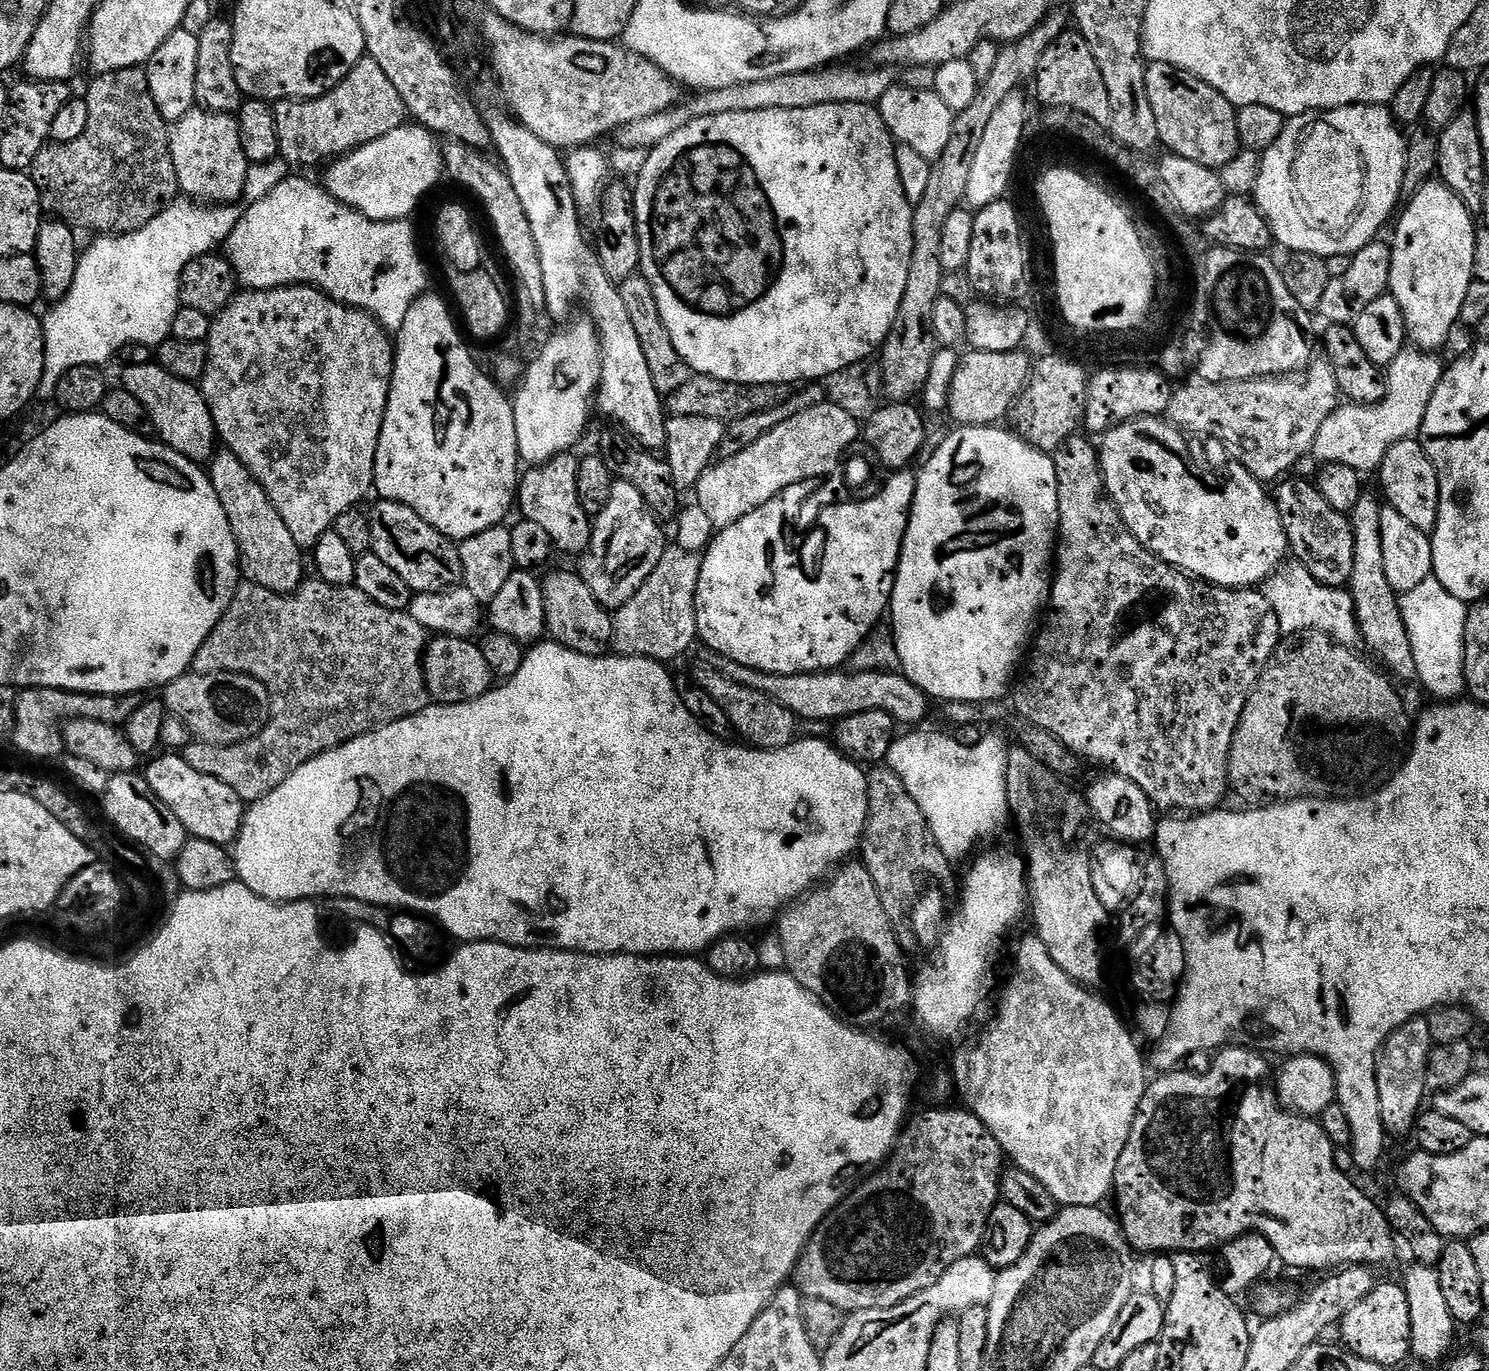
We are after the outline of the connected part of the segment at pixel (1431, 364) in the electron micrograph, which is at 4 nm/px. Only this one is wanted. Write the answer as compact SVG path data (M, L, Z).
M1423 350L1400 352L1386 369L1386 398L1377 404L1348 402L1343 405L1345 408L1337 407L1333 410L1326 422L1322 422L1322 430L1318 430L1311 455L1317 456L1321 465L1341 464L1361 474L1375 473L1386 458L1390 446L1413 439L1419 433L1426 418L1426 406L1430 406L1430 398L1434 398L1434 390L1444 376L1445 365L1440 364L1438 357Z

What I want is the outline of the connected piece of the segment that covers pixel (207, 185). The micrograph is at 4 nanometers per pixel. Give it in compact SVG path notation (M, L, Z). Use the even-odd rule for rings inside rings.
M193 106L182 119L171 125L168 145L180 183L180 192L185 197L197 198L204 202L208 201L206 199L239 198L248 178L250 161L242 150L240 121L233 113L214 112L203 106Z

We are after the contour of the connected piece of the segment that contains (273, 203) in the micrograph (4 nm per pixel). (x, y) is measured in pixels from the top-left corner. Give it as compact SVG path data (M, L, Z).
M288 176L285 180L280 180L261 200L256 200L240 216L240 221L229 227L228 238L224 241L222 248L226 253L226 259L232 266L235 279L244 283L243 287L248 290L263 290L266 288L281 288L286 284L311 284L313 288L318 288L333 300L338 300L342 304L353 308L359 308L375 316L385 329L398 330L406 316L406 310L410 308L416 297L425 291L424 288L424 268L420 265L420 256L416 253L416 236L412 233L412 228L408 225L407 219L403 220L371 220L369 216L356 211L355 208L348 207L341 200L334 197L323 187L311 184L308 180L303 180L300 176Z

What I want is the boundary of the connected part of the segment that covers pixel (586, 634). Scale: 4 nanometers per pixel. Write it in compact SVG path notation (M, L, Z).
M575 571L552 572L548 577L543 577L540 593L552 598L544 603L544 622L547 635L555 643L578 654L597 658L605 655L612 634L612 616L609 609L596 601L590 586L586 586L579 574Z

